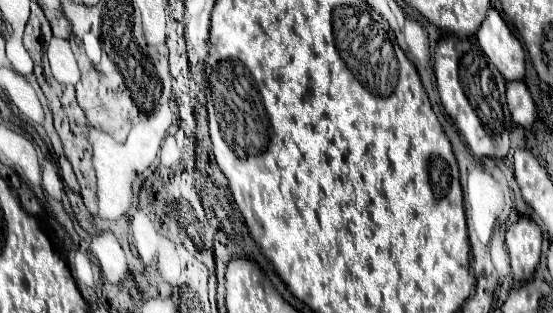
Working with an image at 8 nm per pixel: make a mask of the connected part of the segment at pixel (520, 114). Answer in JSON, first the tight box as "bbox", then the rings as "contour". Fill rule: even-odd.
{"bbox":[506,82,536,130],"contour":[[[508,82],[506,84],[506,102],[508,102],[514,124],[530,130],[536,120],[536,108],[534,108],[534,102],[532,102],[532,96],[530,96],[526,84]]]}

